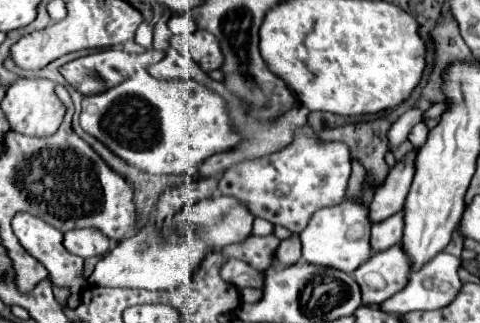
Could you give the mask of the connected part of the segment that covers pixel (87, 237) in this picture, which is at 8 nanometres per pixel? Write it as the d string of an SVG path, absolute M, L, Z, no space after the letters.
M73 229L65 233L63 245L69 253L87 259L95 255L105 255L111 247L111 241L107 241L105 235L95 229Z

